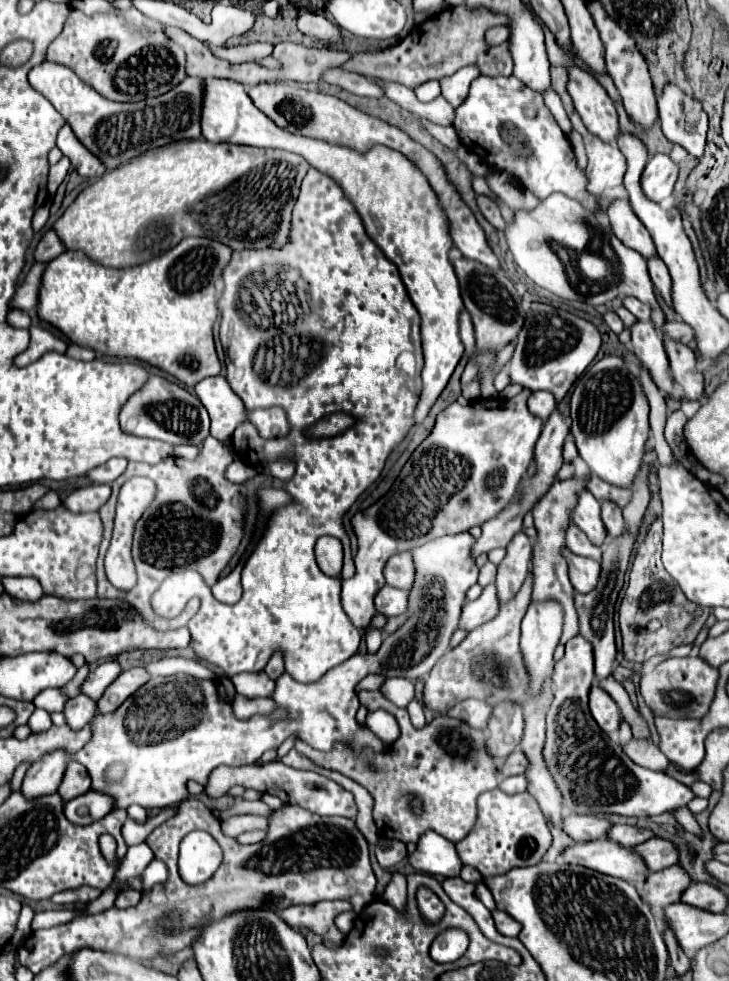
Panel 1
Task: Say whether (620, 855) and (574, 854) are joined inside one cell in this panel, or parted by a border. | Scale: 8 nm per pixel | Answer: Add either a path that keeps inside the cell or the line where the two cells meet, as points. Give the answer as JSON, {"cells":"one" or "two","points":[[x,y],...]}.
{"cells":"one","points":[[587,855]]}

